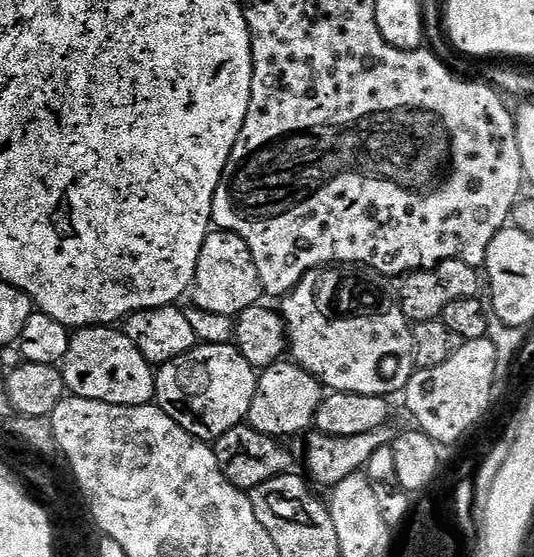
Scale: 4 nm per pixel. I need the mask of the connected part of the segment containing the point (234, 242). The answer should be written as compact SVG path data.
M216 229L205 236L203 250L196 264L196 278L191 289L194 307L205 313L236 317L243 310L264 299L259 270L255 267L254 255L243 238L234 232Z

